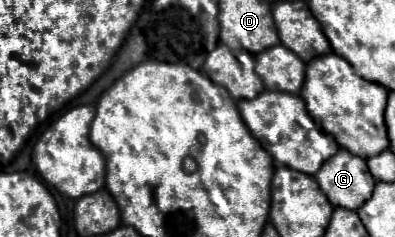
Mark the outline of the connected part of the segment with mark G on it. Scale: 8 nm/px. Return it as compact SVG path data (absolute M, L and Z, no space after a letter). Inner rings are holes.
M340 149L322 165L322 169L316 173L316 181L328 201L334 207L344 209L358 209L372 197L376 185L366 161L348 153L346 149Z

